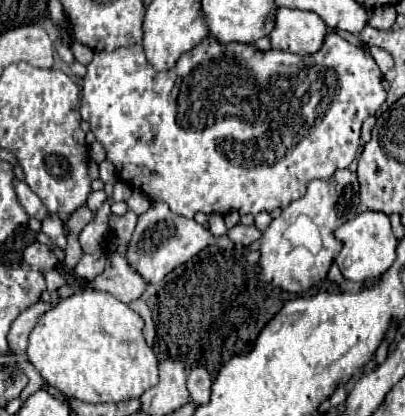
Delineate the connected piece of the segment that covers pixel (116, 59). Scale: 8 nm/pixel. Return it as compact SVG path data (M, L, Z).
M329 32L325 36L323 48L319 52L315 52L313 56L301 56L301 54L291 54L291 52L283 52L283 50L263 52L263 50L257 50L253 44L239 44L239 42L221 44L209 36L195 50L185 52L179 58L177 66L167 72L157 72L145 58L143 46L133 44L133 46L117 48L113 52L95 52L91 64L87 66L87 74L83 78L81 116L89 120L89 126L95 134L95 138L107 150L107 160L113 162L115 170L119 172L117 176L123 182L131 182L135 188L145 192L153 204L165 202L165 204L169 204L173 214L185 216L185 218L193 218L197 212L221 214L221 216L225 216L229 212L239 212L239 214L255 216L259 212L271 212L275 208L283 210L291 200L301 198L305 194L305 188L311 180L329 178L335 170L347 168L355 160L355 154L359 150L359 132L361 132L363 120L367 116L373 116L387 98L387 92L381 82L383 82L383 74L381 74L379 66L375 64L373 56L369 52L365 52L363 48L349 44L335 32Z

